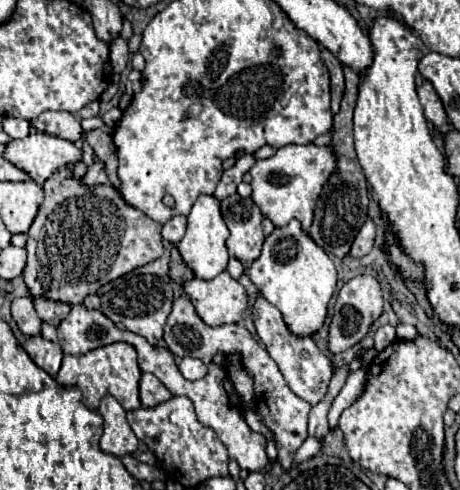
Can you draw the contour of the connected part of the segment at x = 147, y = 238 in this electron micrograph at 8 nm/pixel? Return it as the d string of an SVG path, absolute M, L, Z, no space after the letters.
M73 164L69 168L61 168L61 172L53 172L53 176L43 184L45 200L39 206L39 212L29 228L29 240L25 244L27 264L25 264L25 284L31 296L47 296L51 300L81 304L85 296L95 294L103 284L145 266L163 256L163 236L161 224L145 216L141 210L133 208L111 184L97 184L93 188L81 184L79 178L73 178Z

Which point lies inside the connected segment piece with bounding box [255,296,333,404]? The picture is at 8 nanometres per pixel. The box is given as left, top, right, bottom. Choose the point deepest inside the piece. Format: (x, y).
(307, 370)

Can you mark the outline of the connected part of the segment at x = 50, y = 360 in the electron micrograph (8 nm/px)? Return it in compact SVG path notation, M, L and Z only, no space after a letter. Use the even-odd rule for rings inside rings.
M29 336L27 342L23 344L25 352L31 356L31 360L43 368L49 376L55 376L59 366L61 366L61 358L63 358L63 352L59 348L59 344L51 342L51 340L45 340L43 336Z

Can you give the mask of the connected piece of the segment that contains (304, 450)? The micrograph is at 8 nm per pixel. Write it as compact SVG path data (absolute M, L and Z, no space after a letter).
M315 436L307 438L307 440L305 440L305 444L295 452L295 460L293 460L293 464L297 466L299 462L303 462L303 460L311 458L313 454L317 454L317 452L321 450L321 446L323 446L323 440L321 440L321 438L315 438Z

